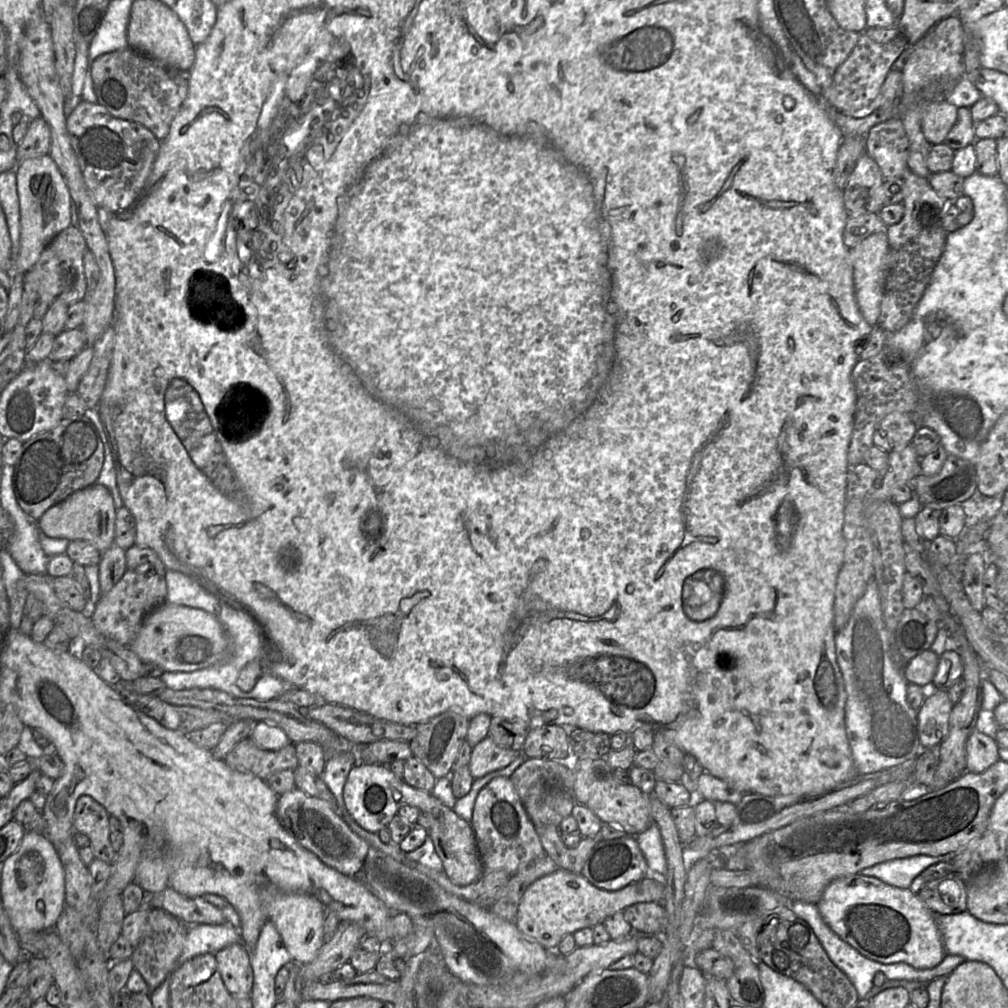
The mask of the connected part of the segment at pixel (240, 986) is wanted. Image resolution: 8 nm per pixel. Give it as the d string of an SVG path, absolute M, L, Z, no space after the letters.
M231 944L214 955L218 971L229 993L238 998L251 997L253 969L243 944Z

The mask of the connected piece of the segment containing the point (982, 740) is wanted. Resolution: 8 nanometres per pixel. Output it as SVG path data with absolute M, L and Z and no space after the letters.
M974 729L966 742L966 768L973 773L982 773L996 763L1000 746L994 737Z

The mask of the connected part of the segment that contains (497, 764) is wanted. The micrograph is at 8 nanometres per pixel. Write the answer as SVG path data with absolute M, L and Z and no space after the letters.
M488 735L472 748L469 764L473 779L478 779L496 770L507 767L514 762L522 751L498 746Z

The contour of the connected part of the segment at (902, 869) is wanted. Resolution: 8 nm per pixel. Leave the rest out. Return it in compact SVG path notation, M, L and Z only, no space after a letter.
M954 854L942 856L917 855L881 862L864 868L859 874L875 877L894 887L908 889L926 868L939 862L950 862Z

